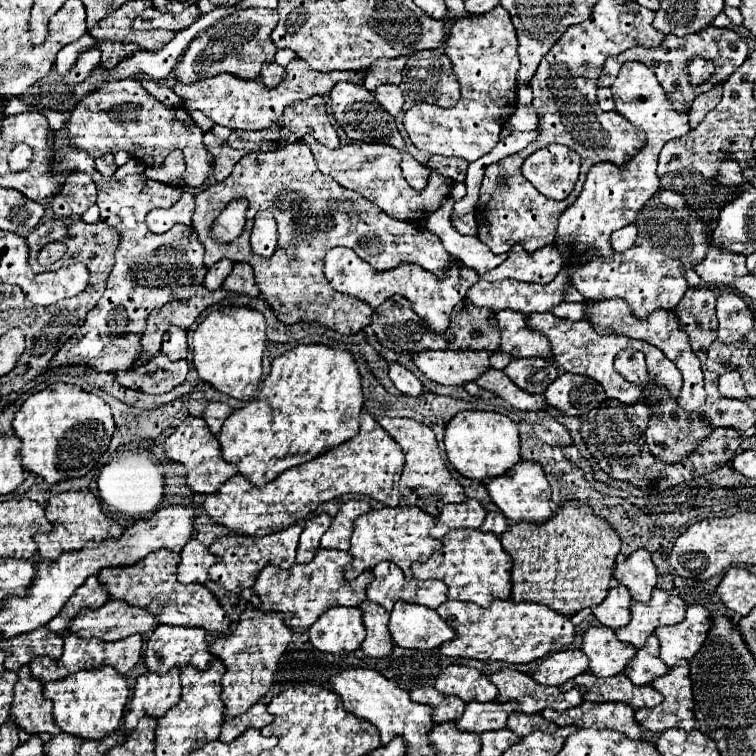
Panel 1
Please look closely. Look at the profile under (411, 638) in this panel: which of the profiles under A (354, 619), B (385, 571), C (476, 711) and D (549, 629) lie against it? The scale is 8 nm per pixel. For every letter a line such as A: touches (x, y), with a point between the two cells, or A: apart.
A: apart
B: touches (412, 602)
C: apart
D: touches (449, 624)

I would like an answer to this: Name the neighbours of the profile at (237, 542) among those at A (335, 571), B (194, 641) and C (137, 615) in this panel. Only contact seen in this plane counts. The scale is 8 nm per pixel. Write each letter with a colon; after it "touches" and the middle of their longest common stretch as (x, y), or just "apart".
A: touches (265, 567)
B: apart
C: apart

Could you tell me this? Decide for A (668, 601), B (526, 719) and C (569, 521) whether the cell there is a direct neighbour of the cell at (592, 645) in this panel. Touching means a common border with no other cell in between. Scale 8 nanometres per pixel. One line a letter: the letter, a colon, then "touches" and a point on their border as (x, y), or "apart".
A: touches (624, 642)
B: apart
C: apart

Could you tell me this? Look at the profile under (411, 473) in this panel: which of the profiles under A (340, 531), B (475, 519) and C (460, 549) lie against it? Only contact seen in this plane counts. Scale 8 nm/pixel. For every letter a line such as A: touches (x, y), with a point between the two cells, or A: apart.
A: apart
B: touches (451, 503)
C: apart

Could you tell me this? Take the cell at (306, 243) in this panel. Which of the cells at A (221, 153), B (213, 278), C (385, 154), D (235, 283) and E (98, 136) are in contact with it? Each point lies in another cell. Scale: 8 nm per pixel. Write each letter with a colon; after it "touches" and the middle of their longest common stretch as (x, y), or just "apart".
A: touches (231, 171)
B: touches (219, 260)
C: touches (350, 188)
D: touches (253, 273)
E: touches (203, 187)

